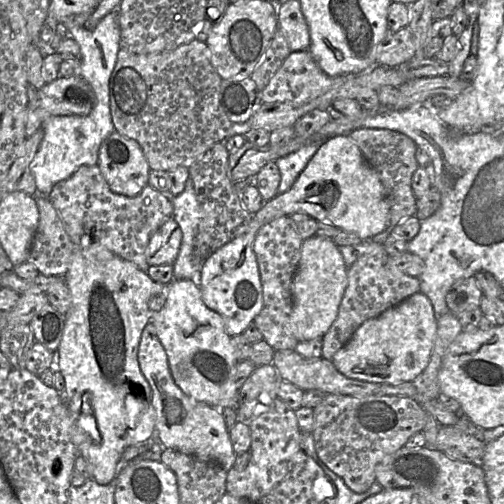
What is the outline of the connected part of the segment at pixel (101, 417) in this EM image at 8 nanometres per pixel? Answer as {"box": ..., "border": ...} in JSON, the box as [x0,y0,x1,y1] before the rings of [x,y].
{"box":[55,248,167,485],"border":[[[75,248],[70,262],[68,271],[64,275],[64,282],[70,292],[70,307],[64,316],[64,329],[60,344],[55,352],[55,368],[60,371],[65,380],[65,393],[66,393],[66,407],[74,415],[84,414],[82,410],[82,397],[85,393],[90,393],[92,414],[94,415],[98,430],[102,436],[102,441],[98,444],[93,440],[86,440],[84,443],[78,446],[79,455],[86,459],[92,465],[92,479],[100,485],[107,485],[114,477],[116,477],[116,466],[124,452],[124,450],[130,446],[146,442],[155,436],[155,410],[151,403],[152,392],[149,383],[142,374],[138,363],[138,348],[140,344],[140,338],[145,326],[150,322],[154,313],[148,307],[149,300],[158,294],[165,294],[167,296],[167,285],[153,282],[146,272],[137,268],[135,264],[130,261],[124,260],[119,256],[114,255],[108,250],[101,250],[96,255],[89,255],[86,252],[82,252],[80,249]]]}

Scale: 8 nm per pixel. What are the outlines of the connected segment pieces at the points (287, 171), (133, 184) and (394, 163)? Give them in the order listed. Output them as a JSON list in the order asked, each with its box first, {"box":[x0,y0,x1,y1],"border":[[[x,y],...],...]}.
[{"box":[275,143,322,194],"border":[[[310,143],[299,150],[278,158],[275,163],[279,169],[281,181],[277,194],[283,194],[293,185],[308,161],[316,153],[322,143]]]},{"box":[97,130,150,197],"border":[[[115,130],[101,143],[97,166],[115,194],[135,197],[148,185],[150,168],[140,145]]]},{"box":[348,128,419,229],"border":[[[359,128],[348,134],[358,146],[367,163],[377,172],[390,207],[388,228],[392,229],[404,219],[415,216],[416,197],[412,190],[412,175],[419,167],[415,158],[417,146],[408,136],[387,129]]]}]

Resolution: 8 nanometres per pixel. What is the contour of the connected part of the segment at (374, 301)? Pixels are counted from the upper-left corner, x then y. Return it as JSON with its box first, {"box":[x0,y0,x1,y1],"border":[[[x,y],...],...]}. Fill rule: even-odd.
{"box":[321,241,420,361],"border":[[[370,241],[370,245],[371,252],[359,255],[347,269],[347,286],[338,308],[337,317],[322,336],[321,358],[331,361],[333,355],[346,344],[363,322],[378,316],[412,294],[420,292],[419,278],[408,276],[396,267],[389,266],[389,255],[383,244]]]}

